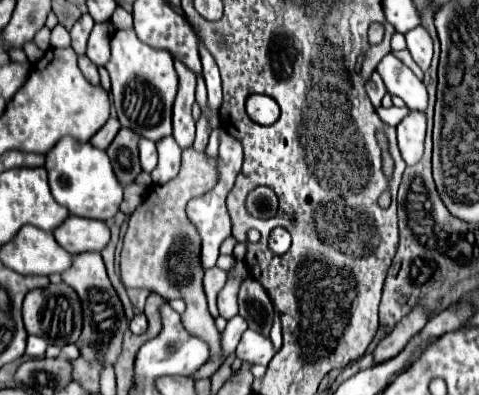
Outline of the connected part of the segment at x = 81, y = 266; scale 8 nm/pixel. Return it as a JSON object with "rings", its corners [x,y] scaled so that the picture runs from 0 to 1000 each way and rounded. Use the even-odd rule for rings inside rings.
{"rings":[[[177,638],[177,643],[152,648],[148,678],[140,678],[140,689],[127,689],[127,704],[165,744],[169,770],[173,770],[173,846],[161,866],[169,901],[182,911],[223,911],[236,922],[253,891],[257,841],[269,830],[269,815],[257,795],[248,749],[223,704],[211,643]]]}

